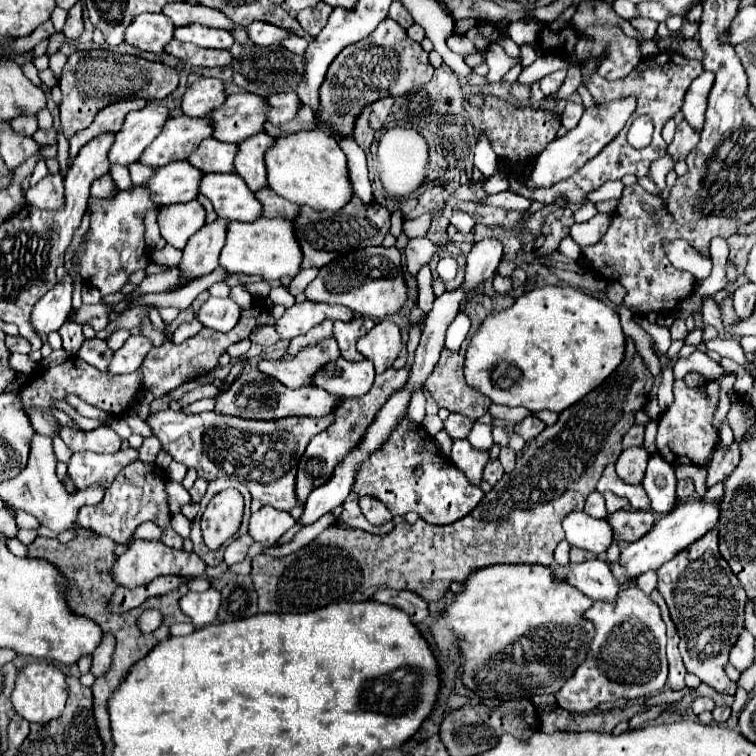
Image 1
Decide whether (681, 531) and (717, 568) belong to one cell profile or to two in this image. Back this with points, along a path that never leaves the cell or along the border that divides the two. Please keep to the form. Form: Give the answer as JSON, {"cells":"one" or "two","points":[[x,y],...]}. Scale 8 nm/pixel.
{"cells":"two","points":[[656,570],[667,563],[667,561],[674,559],[681,551],[684,551],[684,548],[689,547],[696,540],[701,539],[708,532],[717,528]]}

